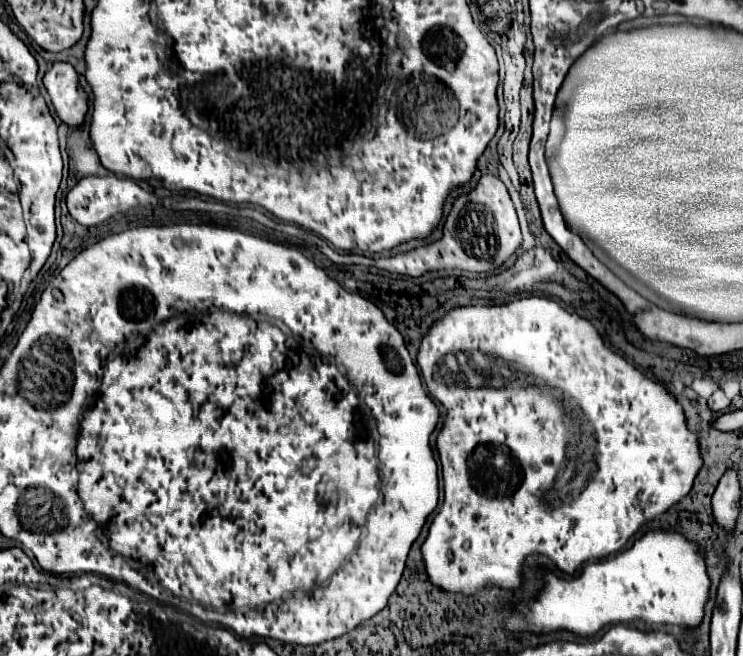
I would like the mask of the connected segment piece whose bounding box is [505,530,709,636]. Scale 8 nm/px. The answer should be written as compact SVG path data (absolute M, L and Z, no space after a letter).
M647 532L639 538L629 550L601 560L587 564L583 574L573 580L561 580L553 574L545 576L545 590L537 596L531 604L519 604L515 614L505 618L505 628L513 634L531 630L531 632L549 632L549 630L569 630L581 636L591 636L599 632L603 626L613 622L631 622L643 620L649 624L677 624L677 626L699 626L703 618L703 608L709 596L709 576L705 570L705 562L697 544L685 540L685 536L677 532Z

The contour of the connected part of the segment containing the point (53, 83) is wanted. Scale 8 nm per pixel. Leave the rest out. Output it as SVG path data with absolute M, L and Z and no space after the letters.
M55 62L43 76L43 84L59 120L69 128L83 126L89 110L89 96L81 88L75 68L67 62Z

